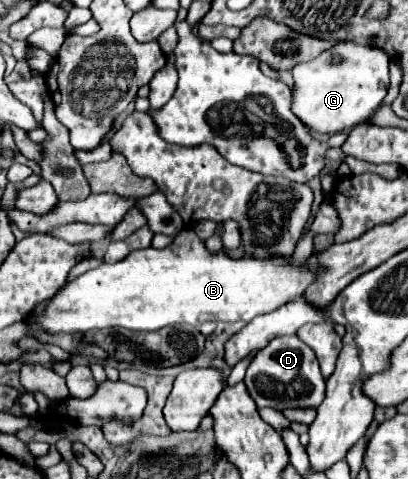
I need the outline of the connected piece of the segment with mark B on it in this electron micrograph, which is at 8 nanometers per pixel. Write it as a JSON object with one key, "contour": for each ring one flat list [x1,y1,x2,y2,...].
{"contour":[[183,229,175,237,175,241,165,249,137,249,131,251,125,259,117,263,101,263,97,269,87,271,85,275,77,277,75,281,61,287,61,291,51,299,49,307,43,315,29,319,29,335,33,335,35,329,47,329,47,331,65,331,65,333,87,333,91,329,103,329,103,327,123,327,133,331,157,331,167,325,201,325,205,321,243,321,249,323,257,315,269,313,295,297,303,295,307,285,311,285,317,279,317,271,313,271,305,261,293,263,287,257,269,257,269,259,257,259,257,257,229,257,227,251,209,251,205,243,197,237,193,229]]}

